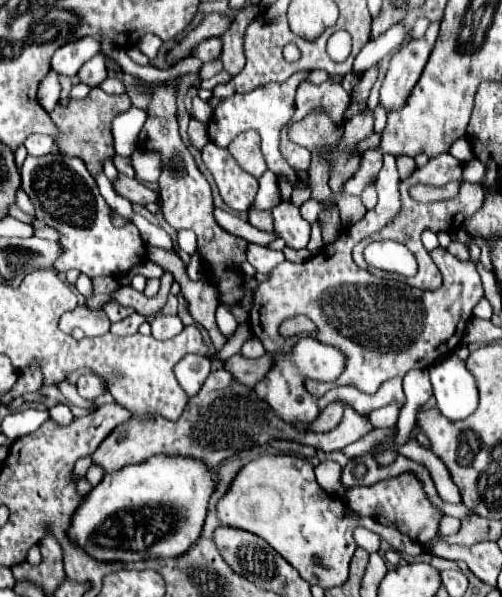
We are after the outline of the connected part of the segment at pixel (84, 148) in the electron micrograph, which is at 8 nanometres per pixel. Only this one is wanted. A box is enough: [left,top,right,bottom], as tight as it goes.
[50,88,130,174]

